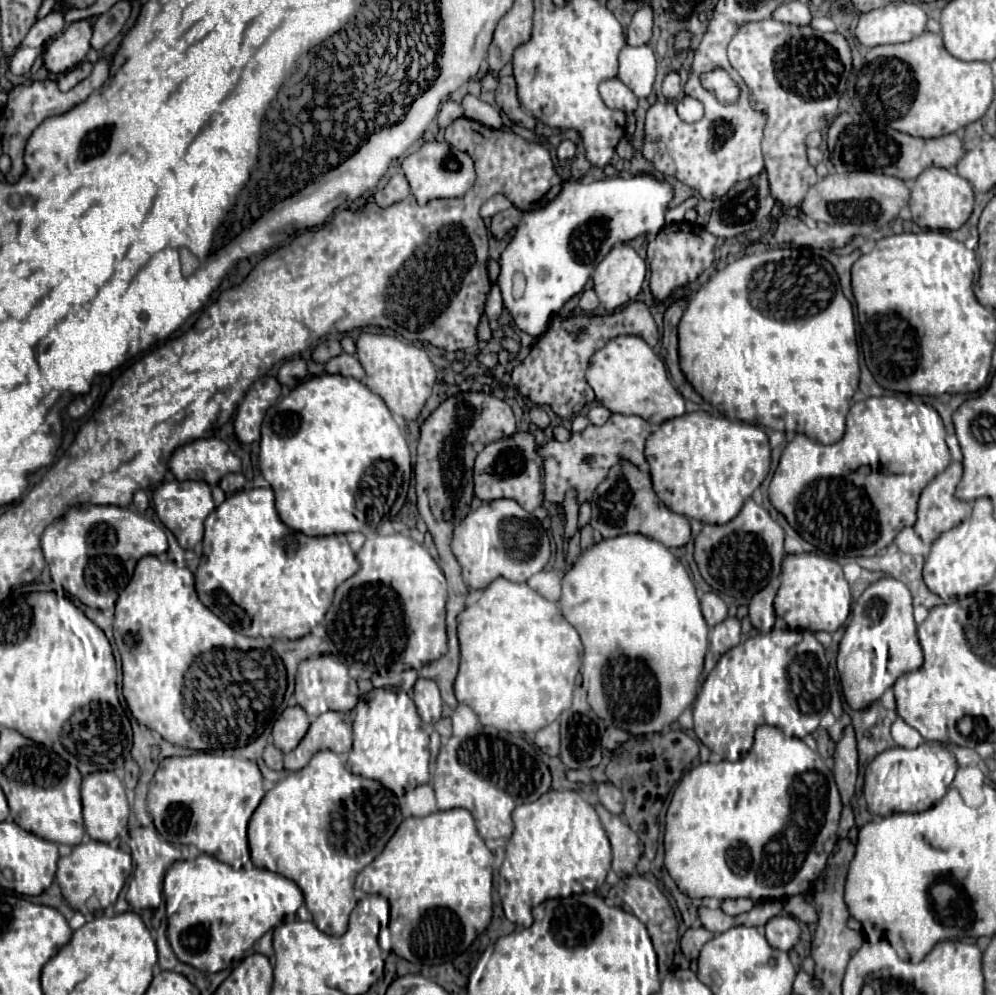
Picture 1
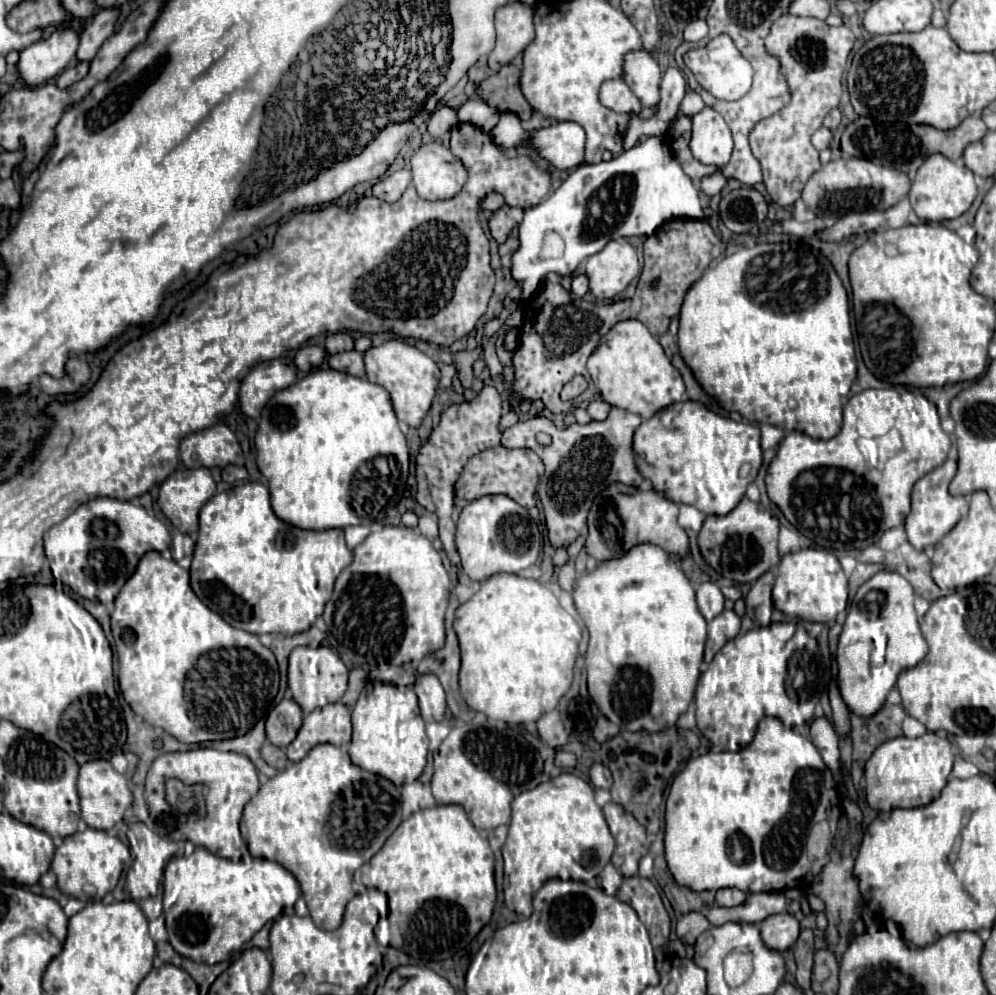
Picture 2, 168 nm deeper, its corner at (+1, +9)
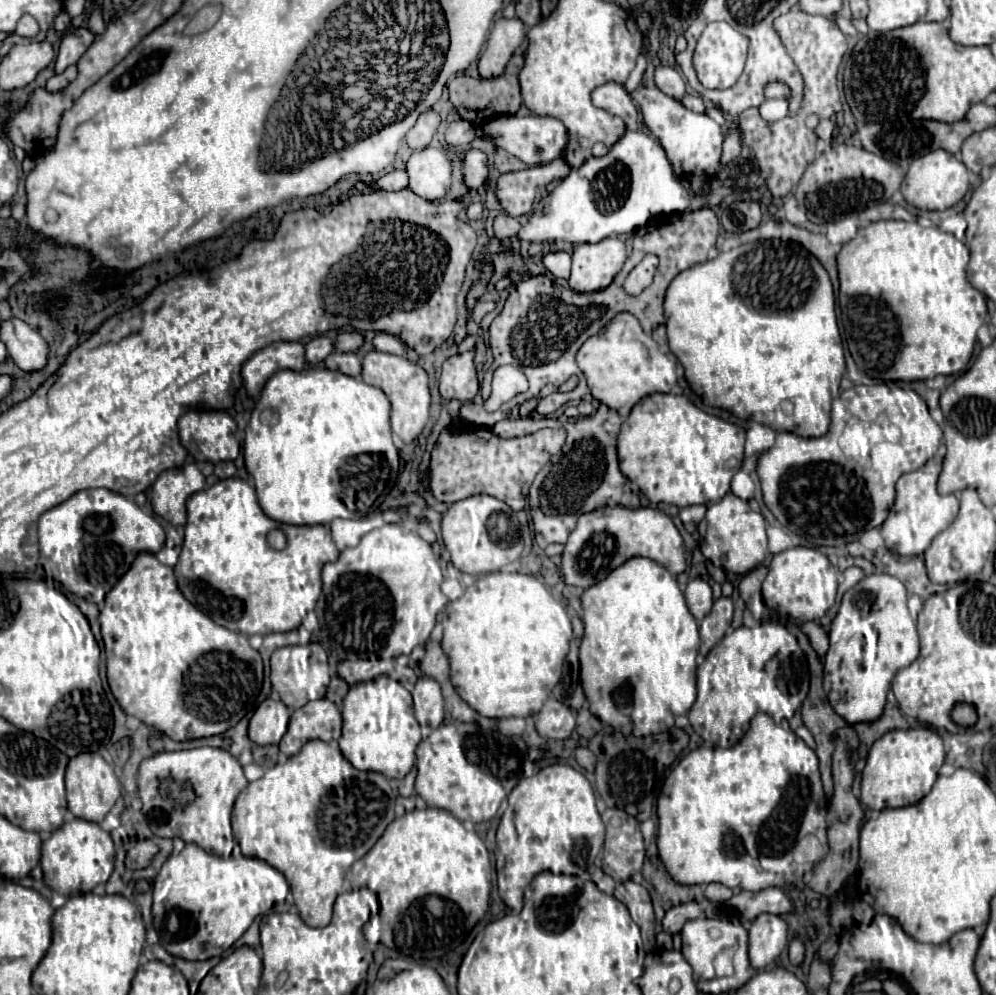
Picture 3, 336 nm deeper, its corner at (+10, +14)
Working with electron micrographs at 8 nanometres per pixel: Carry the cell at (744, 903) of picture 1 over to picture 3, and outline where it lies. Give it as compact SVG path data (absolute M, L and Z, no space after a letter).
M711 883L705 887L705 897L709 901L727 901L731 895L733 895L733 891L727 889L725 885L719 885L719 883Z

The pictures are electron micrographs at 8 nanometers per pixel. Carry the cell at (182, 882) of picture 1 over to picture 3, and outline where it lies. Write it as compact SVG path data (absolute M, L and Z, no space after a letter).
M235 840L229 857L205 853L195 843L185 845L179 855L171 855L163 863L152 883L151 892L153 925L161 947L173 957L195 961L211 955L223 955L223 951L227 951L243 935L243 929L249 927L257 915L265 915L271 909L285 912L289 885L283 873L275 867L261 859L245 857Z

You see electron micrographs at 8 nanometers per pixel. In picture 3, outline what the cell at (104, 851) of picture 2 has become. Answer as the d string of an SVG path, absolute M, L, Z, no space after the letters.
M73 819L61 825L43 843L43 855L41 855L43 881L53 891L65 897L77 893L89 893L93 891L95 885L105 883L113 873L113 863L115 863L115 847L111 835L103 831L97 823L85 819Z

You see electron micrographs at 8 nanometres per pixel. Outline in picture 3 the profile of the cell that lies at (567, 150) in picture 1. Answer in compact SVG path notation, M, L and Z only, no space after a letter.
M529 115L529 117L497 117L487 121L483 127L477 129L477 137L491 141L495 147L501 147L509 151L511 155L519 157L527 165L541 165L549 163L553 159L559 159L565 145L567 145L567 129L559 119L553 117L539 117L539 115Z

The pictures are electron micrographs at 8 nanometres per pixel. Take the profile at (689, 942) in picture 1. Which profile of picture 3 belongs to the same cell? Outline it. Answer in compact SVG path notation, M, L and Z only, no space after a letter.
M689 901L689 903L681 903L677 907L671 907L665 917L663 917L663 931L665 933L679 933L681 927L685 925L685 921L689 919L697 919L701 917L701 907L695 903L695 901Z

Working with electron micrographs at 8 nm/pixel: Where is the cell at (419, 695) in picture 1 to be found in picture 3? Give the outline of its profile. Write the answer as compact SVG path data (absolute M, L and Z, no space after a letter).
M419 677L413 689L413 701L415 701L415 717L421 723L421 727L439 727L445 719L445 703L437 681L431 681L431 677Z

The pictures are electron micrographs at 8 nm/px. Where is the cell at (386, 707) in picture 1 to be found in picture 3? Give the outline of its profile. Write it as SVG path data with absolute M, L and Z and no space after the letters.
M381 675L373 681L353 685L342 706L339 747L343 757L361 771L377 771L387 779L403 779L415 765L415 749L421 741L421 729L413 715L411 693L401 683Z

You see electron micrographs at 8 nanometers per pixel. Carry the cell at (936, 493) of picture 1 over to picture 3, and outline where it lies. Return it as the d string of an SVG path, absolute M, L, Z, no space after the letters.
M933 457L917 471L905 473L897 481L897 499L889 511L889 517L881 525L881 535L889 551L897 555L923 555L931 545L933 537L947 529L951 521L957 517L959 501L955 495L939 495L937 493L937 477L941 473L941 459Z

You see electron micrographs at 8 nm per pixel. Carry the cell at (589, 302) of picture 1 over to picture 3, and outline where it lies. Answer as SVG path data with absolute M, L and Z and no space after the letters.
M549 251L543 255L543 265L555 275L555 277L569 277L569 269L571 269L571 255L567 251Z

